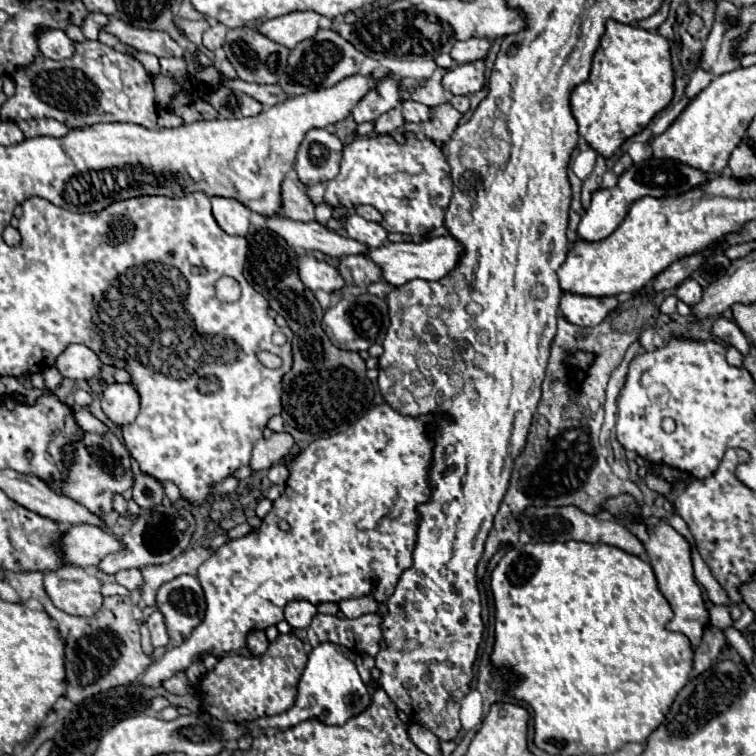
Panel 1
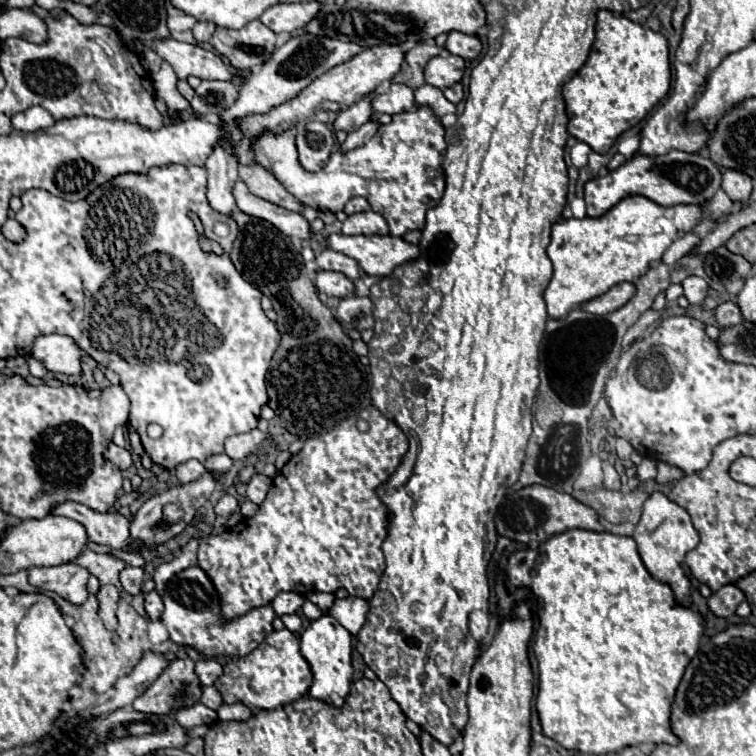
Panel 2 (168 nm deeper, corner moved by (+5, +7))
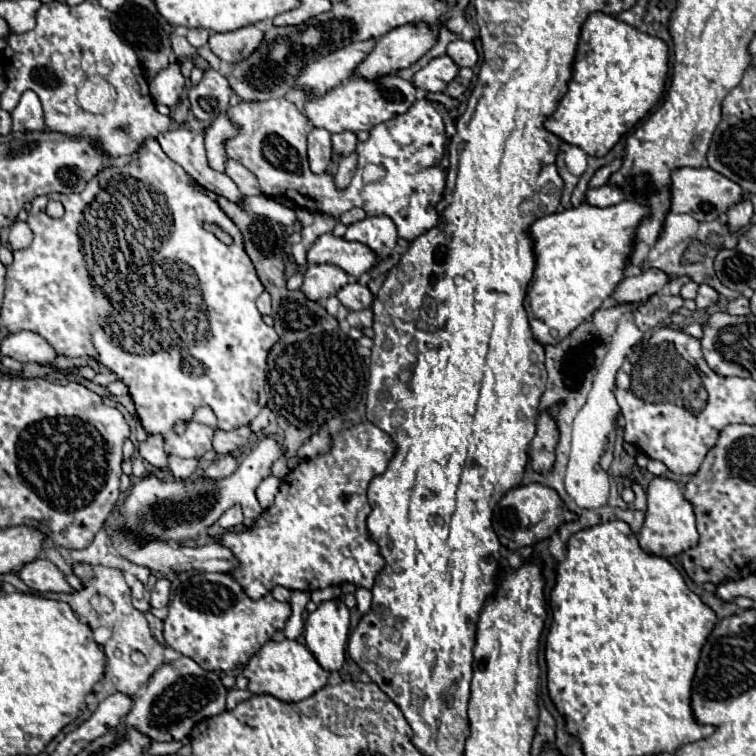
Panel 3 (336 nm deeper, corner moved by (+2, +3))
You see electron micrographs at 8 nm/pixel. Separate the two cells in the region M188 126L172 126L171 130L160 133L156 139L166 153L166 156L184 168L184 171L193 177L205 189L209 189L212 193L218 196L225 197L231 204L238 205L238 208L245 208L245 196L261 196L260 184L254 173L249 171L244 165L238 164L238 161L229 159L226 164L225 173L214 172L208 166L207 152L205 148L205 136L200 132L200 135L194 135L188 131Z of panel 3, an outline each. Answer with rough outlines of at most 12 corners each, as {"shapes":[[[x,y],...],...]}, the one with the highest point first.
{"shapes":[[[172,126],[156,139],[166,156],[205,189],[245,208],[225,173],[208,166],[205,136]],[[228,160],[225,175],[244,196],[263,194],[258,178],[238,161]]]}

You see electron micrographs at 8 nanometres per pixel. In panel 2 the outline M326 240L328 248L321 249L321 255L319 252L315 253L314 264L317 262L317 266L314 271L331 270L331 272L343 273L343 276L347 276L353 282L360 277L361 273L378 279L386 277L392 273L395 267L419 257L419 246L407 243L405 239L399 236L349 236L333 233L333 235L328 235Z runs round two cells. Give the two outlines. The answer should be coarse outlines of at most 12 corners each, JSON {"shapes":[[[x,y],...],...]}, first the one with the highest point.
{"shapes":[[[333,233],[328,249],[383,278],[419,257],[399,236]],[[328,248],[315,253],[315,272],[343,273],[353,282],[360,277],[351,257]]]}

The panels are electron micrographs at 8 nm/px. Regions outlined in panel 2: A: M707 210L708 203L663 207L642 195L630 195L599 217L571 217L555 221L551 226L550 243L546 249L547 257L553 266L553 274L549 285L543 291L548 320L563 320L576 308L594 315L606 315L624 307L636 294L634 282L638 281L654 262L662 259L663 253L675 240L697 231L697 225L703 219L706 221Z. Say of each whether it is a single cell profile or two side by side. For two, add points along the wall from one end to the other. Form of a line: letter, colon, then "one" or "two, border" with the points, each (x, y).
A: two, border (633, 283), (628, 280), (617, 282), (605, 292), (584, 302), (580, 307)

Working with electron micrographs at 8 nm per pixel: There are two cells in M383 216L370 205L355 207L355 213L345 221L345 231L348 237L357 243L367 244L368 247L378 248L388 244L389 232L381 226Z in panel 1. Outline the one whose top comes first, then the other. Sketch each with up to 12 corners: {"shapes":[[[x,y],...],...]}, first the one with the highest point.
{"shapes":[[[370,205],[355,207],[365,220],[382,223],[383,216]],[[354,213],[345,221],[348,237],[378,248],[388,244],[381,223]]]}

